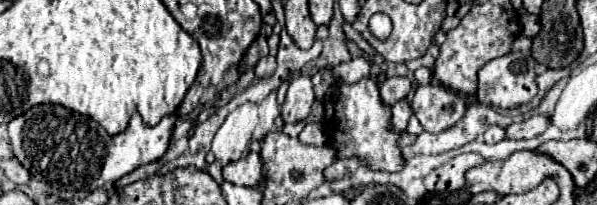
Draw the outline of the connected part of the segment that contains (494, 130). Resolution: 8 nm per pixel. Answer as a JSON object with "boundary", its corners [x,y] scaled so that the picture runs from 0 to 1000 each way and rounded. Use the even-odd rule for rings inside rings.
{"boundary":[[[821,615],[814,644],[811,644],[811,683],[817,693],[817,702],[827,702],[827,693],[838,693],[838,683],[844,683],[848,673],[848,634],[844,624],[838,624],[838,615]]]}

